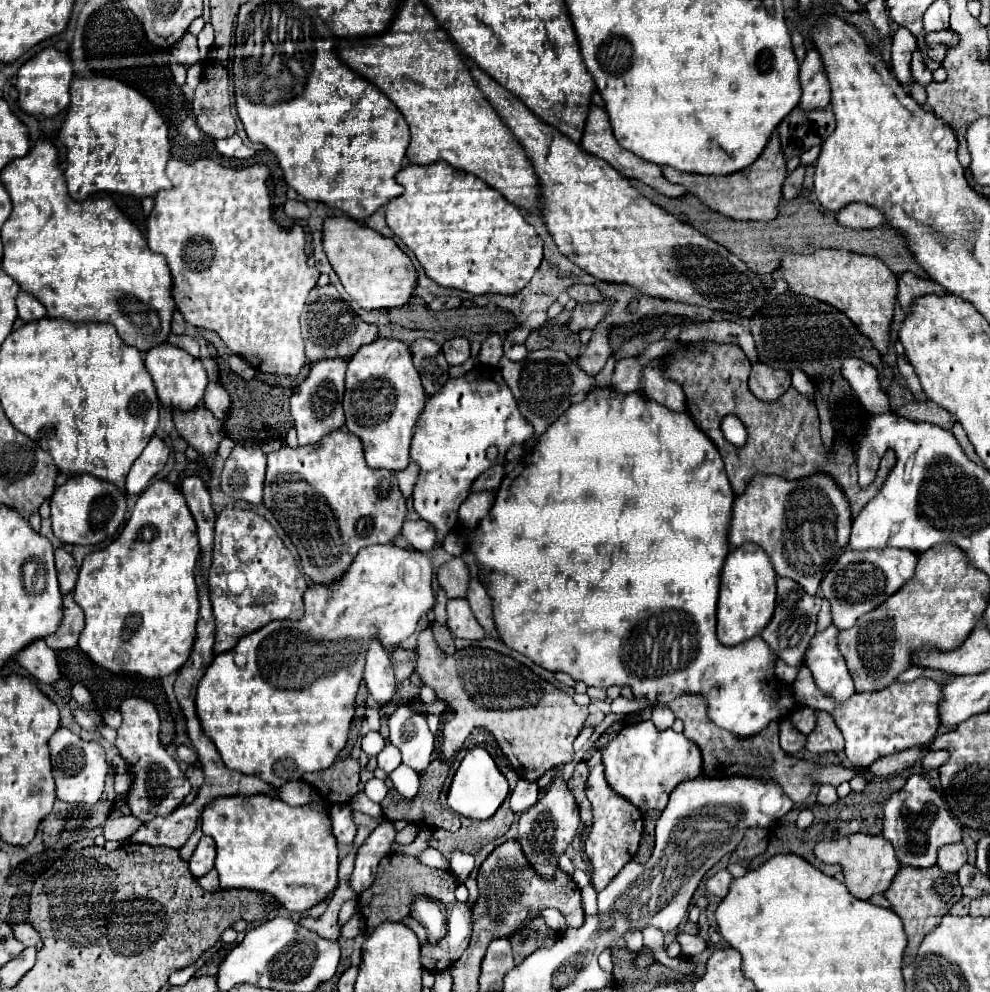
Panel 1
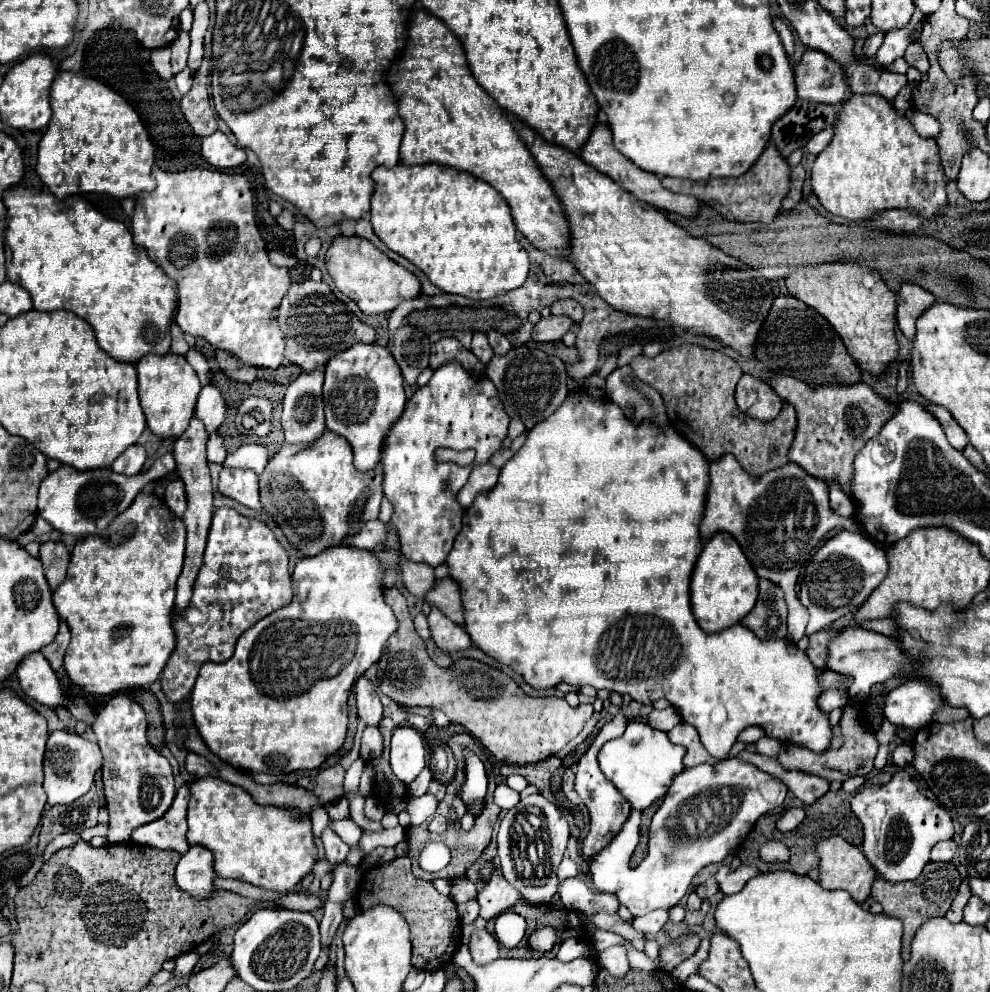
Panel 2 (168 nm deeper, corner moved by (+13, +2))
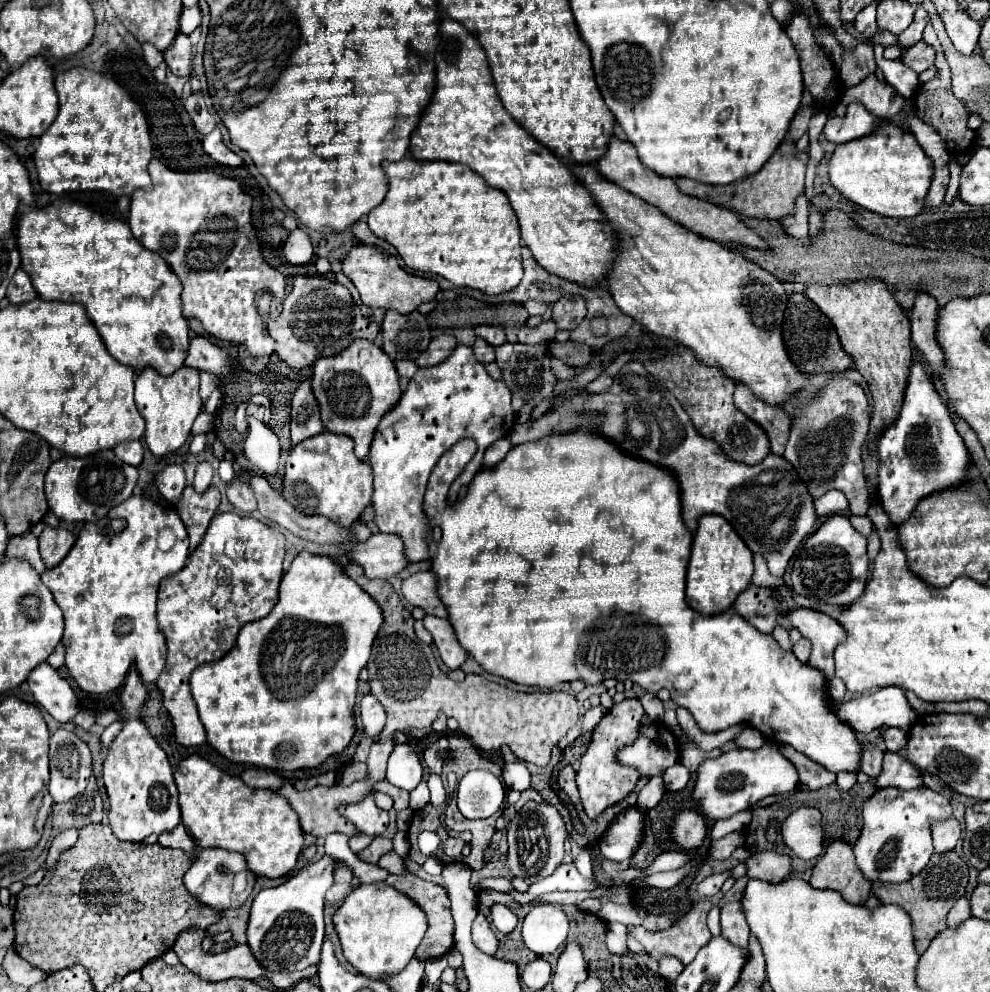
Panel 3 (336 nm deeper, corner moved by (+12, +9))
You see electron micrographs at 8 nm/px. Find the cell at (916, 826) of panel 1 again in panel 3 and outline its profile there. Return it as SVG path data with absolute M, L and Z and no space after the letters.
M929 787L915 789L877 789L863 803L863 829L853 845L857 867L869 881L903 883L917 875L933 855L931 821L951 817L949 799L931 791Z

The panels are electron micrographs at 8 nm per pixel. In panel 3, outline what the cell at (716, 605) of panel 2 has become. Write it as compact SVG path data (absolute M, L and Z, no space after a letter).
M703 515L697 521L697 533L693 537L691 561L687 569L687 603L693 611L713 615L729 609L735 597L749 587L753 575L753 553L743 539L733 531L725 517Z

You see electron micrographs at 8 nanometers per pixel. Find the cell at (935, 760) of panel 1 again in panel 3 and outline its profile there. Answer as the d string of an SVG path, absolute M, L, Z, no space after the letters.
M889 727L889 729L883 733L883 741L885 741L887 751L901 751L901 749L907 745L907 733L901 731L901 729Z

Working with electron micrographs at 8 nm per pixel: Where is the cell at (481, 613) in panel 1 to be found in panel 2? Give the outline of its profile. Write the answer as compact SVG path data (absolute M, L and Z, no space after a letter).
M442 578L436 582L434 592L430 592L428 596L430 606L438 606L450 620L454 620L456 624L464 626L464 606L462 606L462 592L456 580Z

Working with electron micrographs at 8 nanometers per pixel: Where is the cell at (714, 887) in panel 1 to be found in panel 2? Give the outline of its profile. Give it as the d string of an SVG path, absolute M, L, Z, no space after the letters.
M722 866L718 872L716 872L716 882L720 886L720 892L722 894L736 894L744 888L744 884L756 876L760 870L758 868L752 868L752 866L740 866L736 870L732 870L730 866Z

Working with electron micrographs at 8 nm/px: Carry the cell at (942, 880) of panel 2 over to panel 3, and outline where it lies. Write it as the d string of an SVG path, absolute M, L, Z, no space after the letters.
M945 851L945 853L933 853L931 861L925 867L925 881L921 875L915 875L911 881L899 883L899 885L887 885L887 883L875 881L873 895L881 903L899 905L901 909L905 909L911 915L915 947L917 947L917 953L921 955L929 947L929 943L941 931L947 929L945 917L951 911L951 907L955 905L955 901L965 895L967 881L969 881L969 867L961 861L961 857L955 851Z

